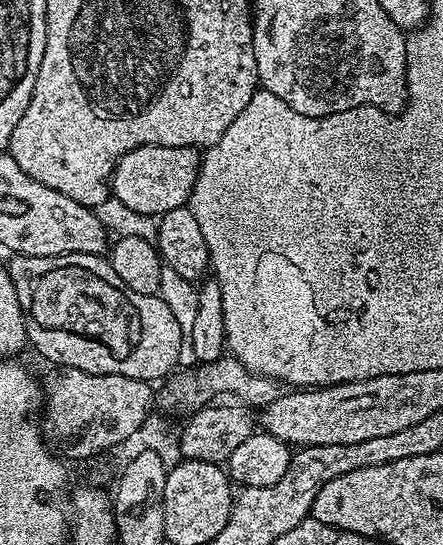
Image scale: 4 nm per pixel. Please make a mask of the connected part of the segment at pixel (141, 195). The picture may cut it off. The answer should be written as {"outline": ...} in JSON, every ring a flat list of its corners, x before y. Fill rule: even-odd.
{"outline":[[141,146,138,150,127,152,117,161,117,166,113,169,112,197,123,200,123,204,127,204,127,208,131,208,134,212,143,212,150,216,160,216,171,212,171,208,186,205,193,191,190,183,197,176,197,166,191,164,183,167,181,178,185,182,173,182,173,177,177,174,176,168,173,167,173,158,174,155,167,152,164,146],[144,162,150,162,149,170,141,166],[148,174,150,183,145,182]]}

